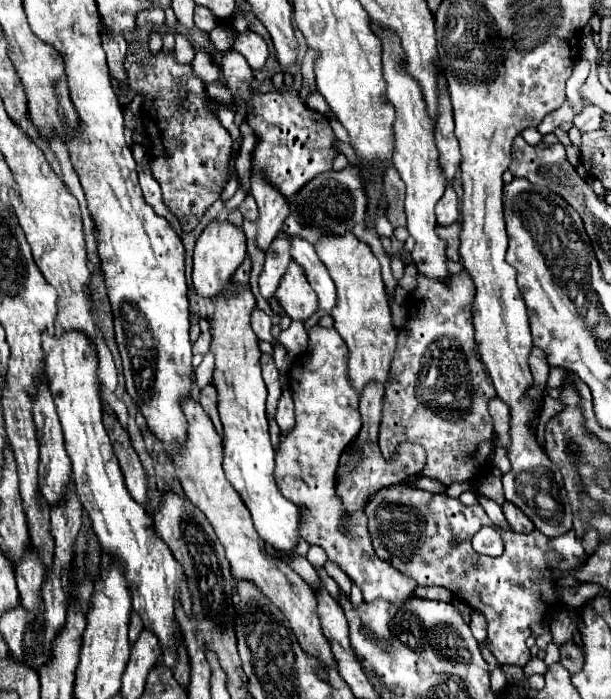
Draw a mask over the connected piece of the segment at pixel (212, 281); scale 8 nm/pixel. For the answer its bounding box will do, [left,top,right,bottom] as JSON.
[193,220,245,298]

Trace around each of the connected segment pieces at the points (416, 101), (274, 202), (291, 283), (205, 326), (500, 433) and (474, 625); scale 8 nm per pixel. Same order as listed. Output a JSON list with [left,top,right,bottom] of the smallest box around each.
[[373,26,449,280],[251,176,289,250],[275,262,317,322],[193,318,211,354],[489,398,509,446],[469,610,487,642]]

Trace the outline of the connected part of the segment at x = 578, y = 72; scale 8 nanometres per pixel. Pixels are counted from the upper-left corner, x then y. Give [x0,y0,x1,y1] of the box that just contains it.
[567,60,590,114]

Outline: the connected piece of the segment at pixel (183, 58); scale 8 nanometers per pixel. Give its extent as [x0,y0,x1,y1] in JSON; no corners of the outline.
[174,32,196,64]

